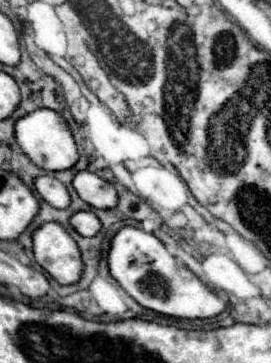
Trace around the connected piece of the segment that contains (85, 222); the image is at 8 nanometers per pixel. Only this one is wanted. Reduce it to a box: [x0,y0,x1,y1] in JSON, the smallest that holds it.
[70,212,102,236]

